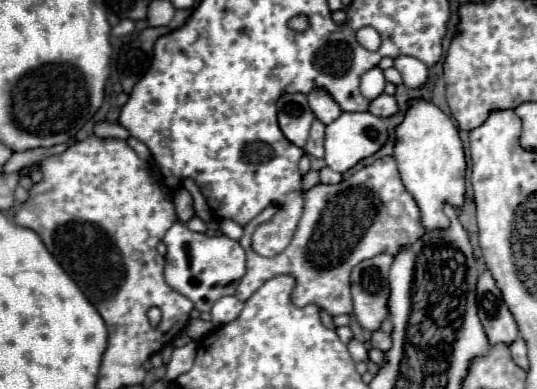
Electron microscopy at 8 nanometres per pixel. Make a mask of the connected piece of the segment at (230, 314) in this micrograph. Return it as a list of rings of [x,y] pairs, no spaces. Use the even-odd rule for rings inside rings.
[[[230,295],[230,297],[222,297],[220,301],[214,303],[214,307],[212,307],[212,311],[210,311],[212,323],[214,323],[216,327],[222,327],[222,325],[234,321],[234,319],[240,315],[242,307],[244,307],[244,305],[242,305],[240,299],[236,299],[236,297],[232,297],[232,295]]]

